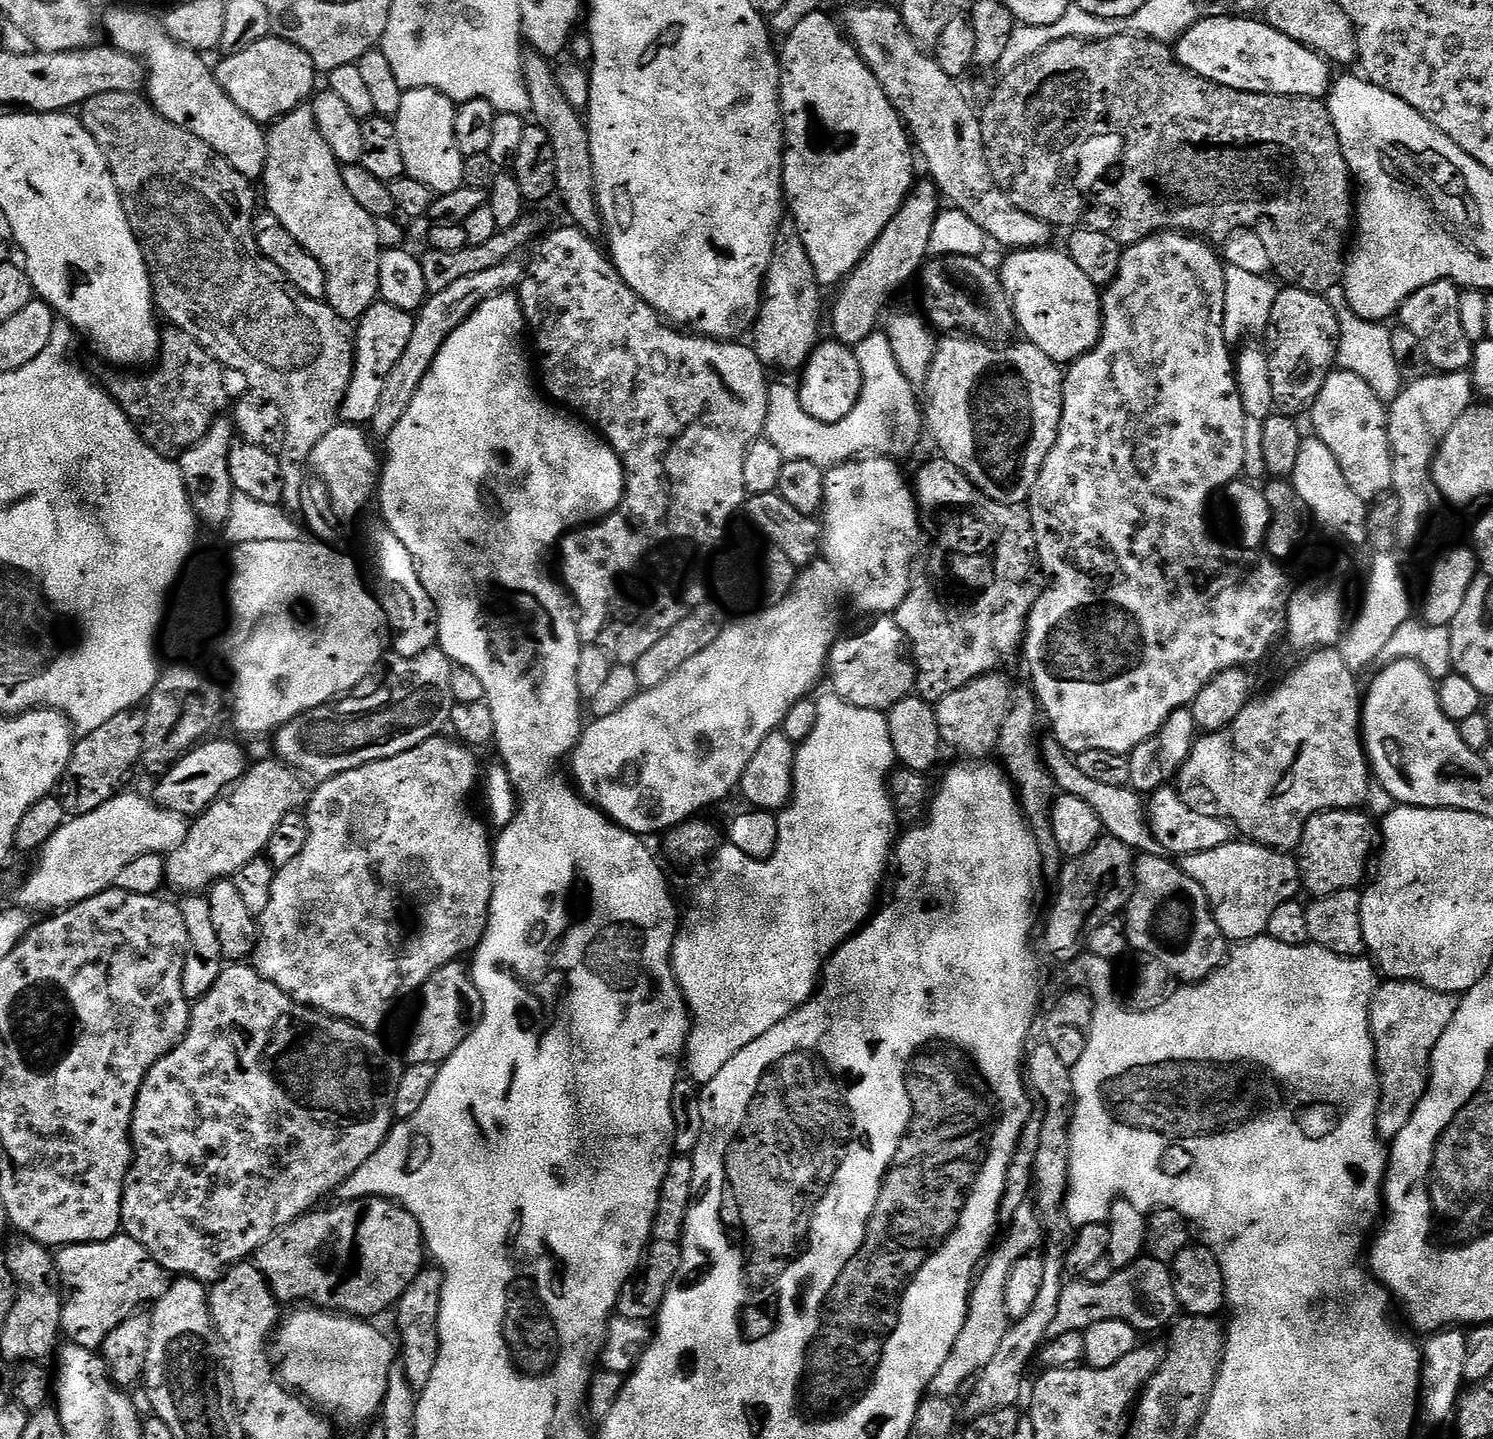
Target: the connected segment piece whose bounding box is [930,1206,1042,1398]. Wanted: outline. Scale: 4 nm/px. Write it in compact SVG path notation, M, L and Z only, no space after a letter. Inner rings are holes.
M1025 1206L1018 1210L1007 1229L1009 1232L1004 1244L997 1243L986 1263L979 1269L968 1297L968 1317L962 1326L962 1334L958 1334L958 1342L954 1342L950 1358L942 1362L942 1370L938 1370L938 1374L932 1380L930 1392L933 1397L955 1397L955 1392L960 1387L963 1389L976 1373L984 1369L986 1362L994 1358L998 1345L1002 1338L1006 1338L1010 1327L1006 1310L1006 1282L1010 1278L1010 1270L1024 1256L1037 1251L1036 1247L1040 1244L1040 1224L1042 1225L1041 1217L1031 1207Z

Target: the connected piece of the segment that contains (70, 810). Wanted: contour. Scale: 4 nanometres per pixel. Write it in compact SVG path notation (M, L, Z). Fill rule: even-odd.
M140 710L114 714L114 718L98 726L98 730L83 733L72 745L70 762L58 785L58 799L64 813L69 817L85 816L120 795L125 787L124 779L135 764L141 763L143 749L144 714Z

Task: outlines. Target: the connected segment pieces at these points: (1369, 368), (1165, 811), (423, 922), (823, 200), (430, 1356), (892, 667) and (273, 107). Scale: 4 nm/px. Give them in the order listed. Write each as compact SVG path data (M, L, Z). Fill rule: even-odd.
M1336 285L1323 293L1324 300L1337 310L1344 310L1338 314L1339 318L1339 354L1337 367L1341 371L1358 375L1377 394L1379 400L1390 406L1397 400L1403 388L1404 381L1398 374L1395 365L1394 353L1391 351L1391 331L1381 323L1358 318L1352 309L1348 308L1348 299L1345 297L1343 285ZM1348 308L1348 309L1347 309ZM1386 327L1386 328L1384 328Z
M1172 786L1159 788L1147 797L1146 823L1152 832L1153 841L1157 845L1160 843L1165 848L1163 851L1172 858L1183 858L1206 850L1223 848L1234 836L1227 820L1199 808L1193 808Z
M433 738L422 742L416 748L406 750L394 758L386 758L378 762L370 762L366 766L358 766L354 770L346 770L337 776L317 783L316 793L311 793L306 804L308 817L308 837L302 846L302 854L290 862L290 866L279 869L274 878L274 886L270 890L270 902L266 910L258 918L258 935L254 953L254 967L260 975L274 982L298 1004L323 1012L338 1020L346 1020L357 1028L365 1028L367 1032L379 1033L384 1019L392 1012L392 1007L403 996L415 993L424 987L426 981L439 968L459 961L460 955L471 953L480 943L488 928L488 907L492 901L492 853L493 841L488 840L489 829L485 821L475 816L468 809L468 799L472 791L477 791L476 760L471 751L459 742L451 739Z
M824 10L814 11L808 17L804 18L802 22L798 23L798 26L794 27L792 32L789 32L783 37L782 42L784 42L784 49L782 47L779 49L778 59L780 62L780 115L782 117L782 127L784 130L784 199L786 201L786 208L790 213L790 219L796 223L796 229L802 238L802 246L806 246L806 250L810 254L810 262L814 266L814 270L818 274L824 274L824 272L841 272L841 274L847 274L856 269L860 259L863 258L864 254L870 250L870 246L874 246L874 242L878 237L880 237L882 230L886 230L886 226L894 218L894 214L898 214L898 210L902 206L902 202L914 187L914 179L912 180L911 156L911 152L914 152L914 148L910 143L910 133L904 121L901 120L899 114L896 113L896 107L890 102L890 98L886 98L886 94L882 90L882 86L878 82L878 78L874 78L874 74L868 69L868 63L861 58L860 52L853 46L851 40L846 38L841 25L837 23L837 21L835 24L835 22L832 21L826 13L824 13Z
M426 1266L418 1274L418 1278L414 1278L414 1282L410 1282L410 1286L406 1286L406 1290L402 1294L402 1298L394 1306L396 1312L396 1328L400 1331L400 1344L398 1340L398 1352L402 1357L404 1365L404 1373L406 1374L406 1382L410 1382L410 1386L417 1394L426 1390L426 1382L430 1382L430 1374L434 1374L434 1366L438 1362L438 1354L440 1353L440 1307L442 1306L442 1286L444 1285L444 1274L439 1267Z
M872 628L849 640L837 639L826 665L827 675L832 675L831 691L848 704L887 713L889 708L913 695L916 688L917 665L905 653L904 656L884 645L884 632L880 628Z
M269 34L262 42L254 42L254 46L238 54L224 56L221 61L220 65L215 65L214 71L222 90L230 94L230 102L234 102L238 110L262 126L271 125L301 107L317 87L318 73L310 54L275 34Z

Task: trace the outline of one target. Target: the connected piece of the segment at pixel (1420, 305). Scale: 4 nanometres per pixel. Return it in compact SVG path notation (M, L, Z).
M1451 280L1430 282L1430 286L1422 286L1422 290L1410 294L1410 298L1402 302L1398 313L1399 327L1410 330L1410 334L1418 337L1418 342L1422 342L1422 350L1426 350L1429 365L1437 373L1463 372L1472 367L1474 346L1462 330L1458 307L1460 294L1461 289Z

